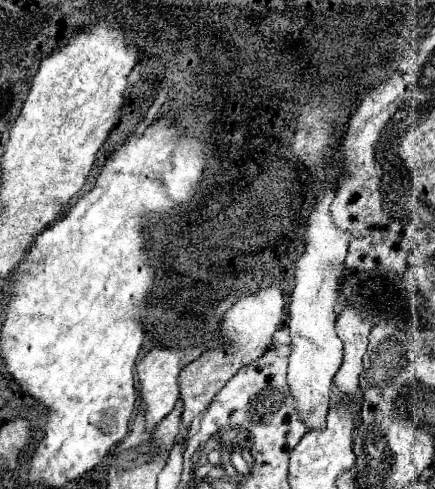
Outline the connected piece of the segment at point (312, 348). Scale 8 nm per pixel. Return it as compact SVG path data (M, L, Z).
M320 184L318 204L312 206L306 230L306 250L296 262L296 288L290 302L290 364L288 364L288 386L296 404L298 418L308 430L320 430L326 424L326 414L330 410L332 378L342 364L342 342L334 330L336 314L334 304L338 298L338 280L344 270L344 258L348 252L348 232L340 232L332 224L330 204L334 192L330 184Z

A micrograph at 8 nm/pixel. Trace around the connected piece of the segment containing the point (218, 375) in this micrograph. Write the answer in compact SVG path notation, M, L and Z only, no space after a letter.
M270 286L258 294L244 296L240 298L232 308L226 310L222 318L222 344L218 352L204 352L198 360L188 364L180 376L178 376L178 386L180 386L180 400L184 404L182 412L182 426L184 430L190 430L192 420L202 414L208 404L212 402L214 394L240 370L250 366L256 356L262 356L268 344L272 342L274 332L282 326L284 316L286 316L286 300L284 300L284 290L280 286Z

